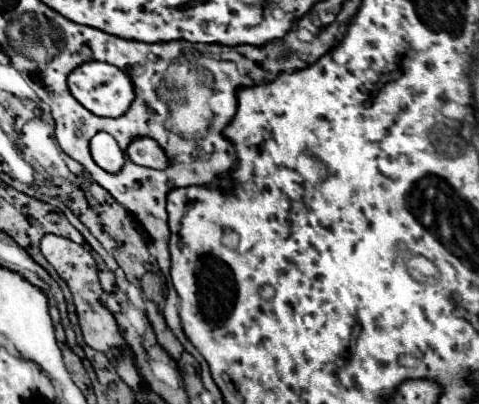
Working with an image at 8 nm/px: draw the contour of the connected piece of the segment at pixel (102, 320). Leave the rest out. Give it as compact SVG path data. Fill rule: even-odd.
M50 233L42 237L40 249L42 249L42 255L48 259L48 263L52 263L52 267L58 271L58 275L68 283L68 287L74 295L76 313L78 313L78 319L80 319L80 329L82 329L86 345L90 345L96 351L110 351L114 341L116 341L114 329L118 329L118 323L116 323L114 315L100 303L102 287L98 283L96 261L92 259L92 255L82 245L66 239L66 237L50 235Z

